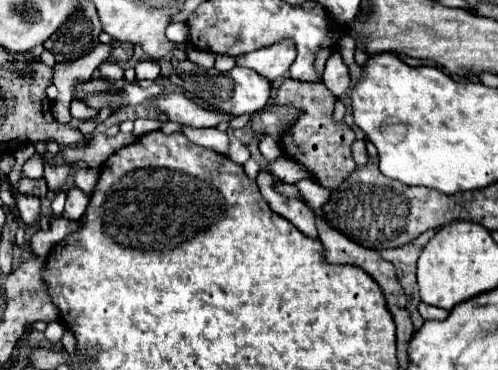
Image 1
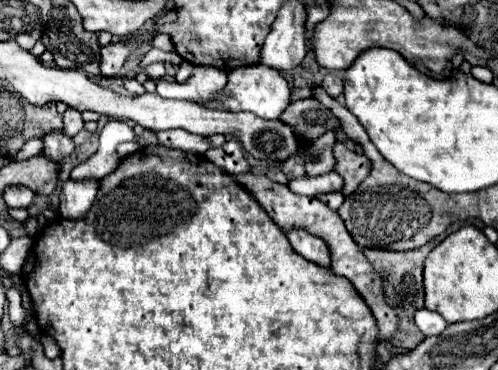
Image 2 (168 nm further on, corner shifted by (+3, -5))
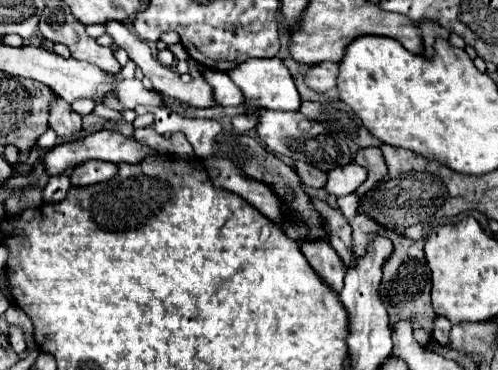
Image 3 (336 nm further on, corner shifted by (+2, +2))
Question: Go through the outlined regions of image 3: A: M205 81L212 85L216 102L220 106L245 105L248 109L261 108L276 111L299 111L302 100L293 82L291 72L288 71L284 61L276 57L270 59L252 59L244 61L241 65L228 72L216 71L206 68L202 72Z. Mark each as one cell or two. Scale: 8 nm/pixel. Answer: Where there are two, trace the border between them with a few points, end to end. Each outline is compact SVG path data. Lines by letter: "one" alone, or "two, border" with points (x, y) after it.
A: two, border (228, 72), (227, 74), (230, 79), (243, 93), (245, 104)

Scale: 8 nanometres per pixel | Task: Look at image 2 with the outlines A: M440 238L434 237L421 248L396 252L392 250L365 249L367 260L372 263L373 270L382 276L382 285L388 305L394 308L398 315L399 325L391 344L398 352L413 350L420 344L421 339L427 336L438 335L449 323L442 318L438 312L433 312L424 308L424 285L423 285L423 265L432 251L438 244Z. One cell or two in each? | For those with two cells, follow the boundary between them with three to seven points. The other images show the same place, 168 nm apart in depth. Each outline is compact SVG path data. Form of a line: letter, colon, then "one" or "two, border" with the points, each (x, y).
A: two, border (422, 308), (413, 315), (413, 320), (425, 336)

